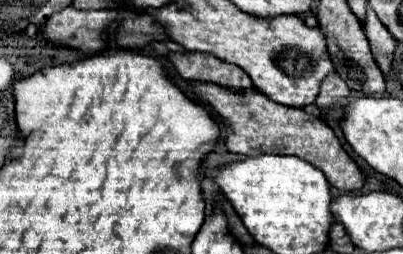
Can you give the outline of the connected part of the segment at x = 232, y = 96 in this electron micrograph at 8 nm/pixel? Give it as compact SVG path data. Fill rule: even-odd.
M195 82L193 90L199 94L203 102L209 102L211 108L221 116L225 126L233 130L227 136L229 152L245 154L245 156L261 156L265 154L289 154L297 156L313 166L317 166L329 180L329 184L341 192L353 192L363 188L363 174L353 158L345 152L335 132L315 114L301 108L287 108L273 100L269 100L259 90L235 92L229 88L221 88L217 84ZM265 148L265 150L261 150Z

